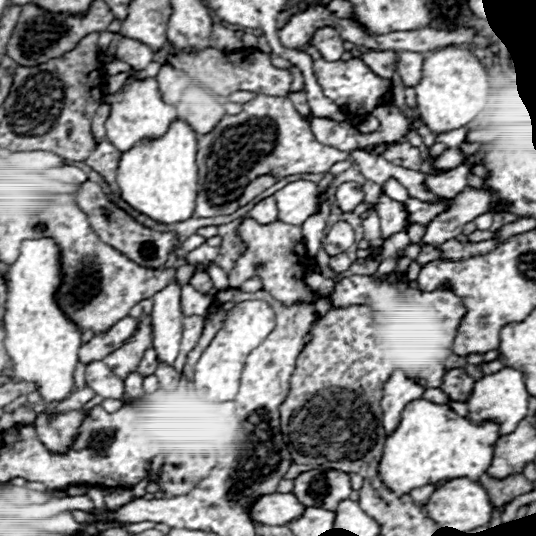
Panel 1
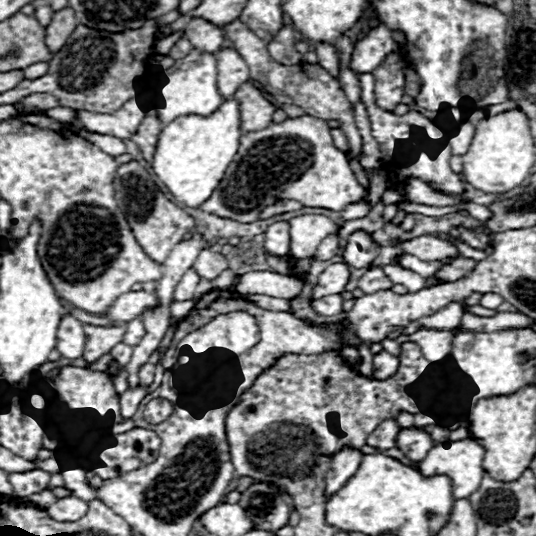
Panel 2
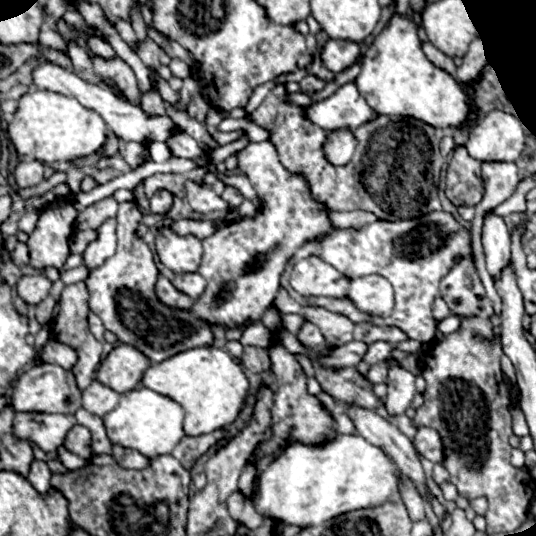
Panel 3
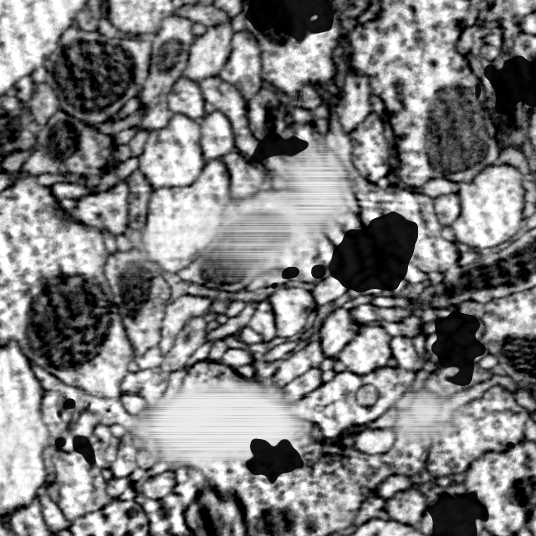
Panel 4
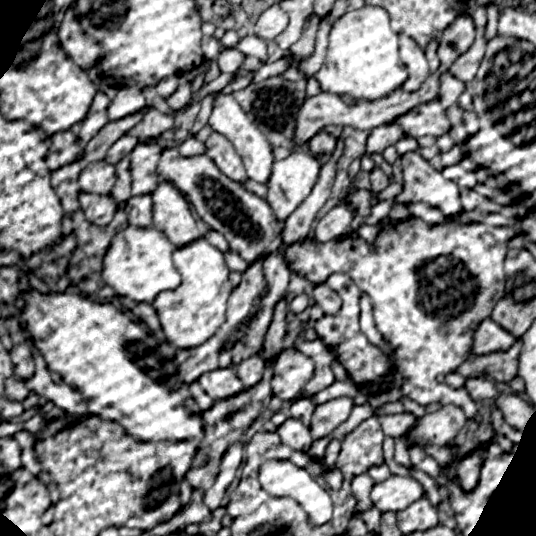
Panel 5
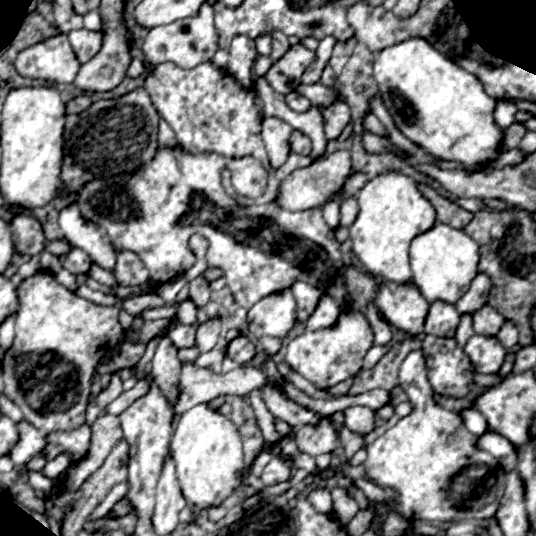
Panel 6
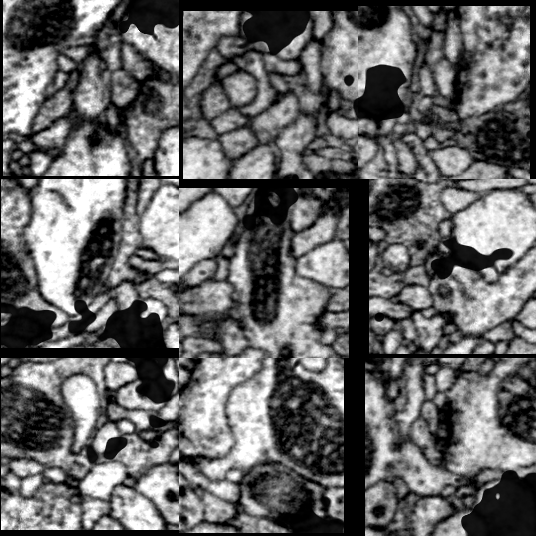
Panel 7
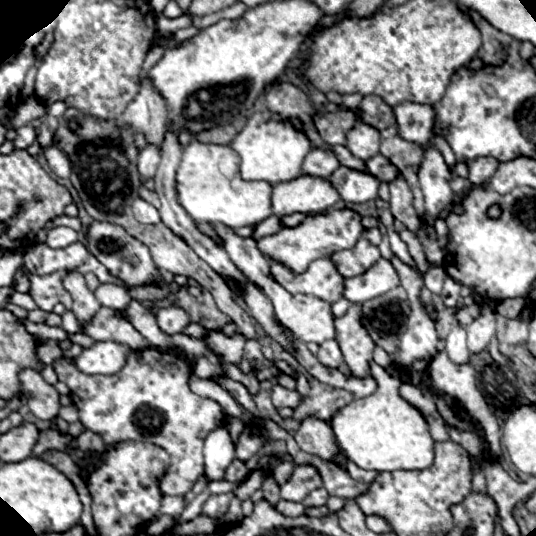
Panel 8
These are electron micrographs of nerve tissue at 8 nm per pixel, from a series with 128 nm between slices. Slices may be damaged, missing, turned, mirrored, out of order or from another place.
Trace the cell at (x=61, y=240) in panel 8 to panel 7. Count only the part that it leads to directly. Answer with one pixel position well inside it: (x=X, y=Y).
(x=116, y=375)

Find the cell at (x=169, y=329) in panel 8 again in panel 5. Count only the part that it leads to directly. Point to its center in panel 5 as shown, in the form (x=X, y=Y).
(x=327, y=298)

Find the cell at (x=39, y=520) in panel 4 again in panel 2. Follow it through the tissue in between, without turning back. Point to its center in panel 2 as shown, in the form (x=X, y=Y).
(x=22, y=427)

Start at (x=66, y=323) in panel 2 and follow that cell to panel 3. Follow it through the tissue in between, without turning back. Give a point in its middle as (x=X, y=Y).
(x=401, y=387)

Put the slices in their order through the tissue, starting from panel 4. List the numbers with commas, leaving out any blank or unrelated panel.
4, 2, 1, 3, 6, 7, 5, 8

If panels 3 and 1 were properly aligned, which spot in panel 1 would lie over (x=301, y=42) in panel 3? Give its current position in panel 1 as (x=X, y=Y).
(x=479, y=359)

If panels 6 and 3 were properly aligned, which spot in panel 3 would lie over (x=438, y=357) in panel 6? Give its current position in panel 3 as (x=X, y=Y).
(x=71, y=382)

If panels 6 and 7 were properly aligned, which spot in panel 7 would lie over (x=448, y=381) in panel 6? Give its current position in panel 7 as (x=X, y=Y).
(x=289, y=91)

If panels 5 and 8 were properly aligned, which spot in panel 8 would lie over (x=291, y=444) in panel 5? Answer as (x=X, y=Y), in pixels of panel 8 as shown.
(x=59, y=227)

